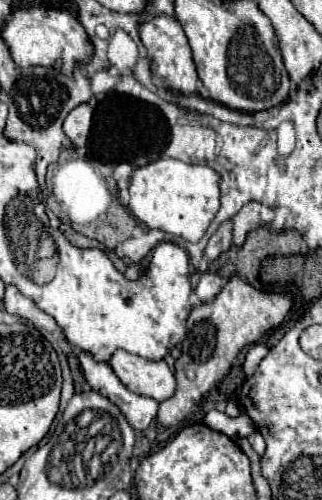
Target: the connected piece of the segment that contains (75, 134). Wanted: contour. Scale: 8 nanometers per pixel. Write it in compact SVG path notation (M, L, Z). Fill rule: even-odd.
M79 104L65 118L63 130L69 136L69 140L73 142L73 146L81 148L87 144L87 138L91 132L91 118L93 118L93 108L89 104Z

